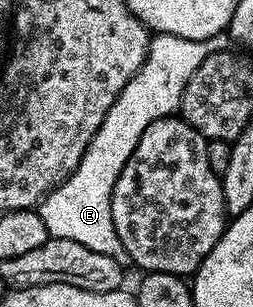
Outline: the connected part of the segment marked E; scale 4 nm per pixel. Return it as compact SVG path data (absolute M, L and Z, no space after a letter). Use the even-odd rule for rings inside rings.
M227 32L207 39L185 39L161 33L151 38L144 65L130 78L128 85L110 106L80 165L62 182L61 187L54 188L38 204L36 210L44 221L49 238L80 241L80 245L88 245L88 249L104 253L117 263L130 263L130 254L116 233L116 225L112 225L112 189L128 157L132 157L140 137L144 137L144 129L148 129L152 121L173 116L179 110L185 86L204 59L218 51L229 50L231 45L232 40Z

